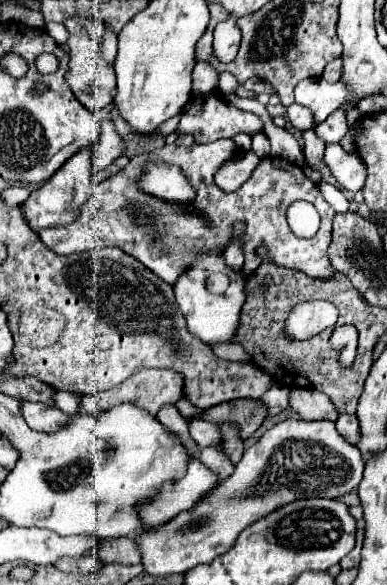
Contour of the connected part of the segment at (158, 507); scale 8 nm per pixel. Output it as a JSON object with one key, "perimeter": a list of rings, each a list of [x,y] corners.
{"perimeter":[[[193,458],[187,466],[187,474],[179,482],[167,482],[161,488],[161,494],[141,508],[141,518],[149,528],[161,526],[181,510],[189,510],[203,494],[215,488],[217,482],[219,476]]]}

